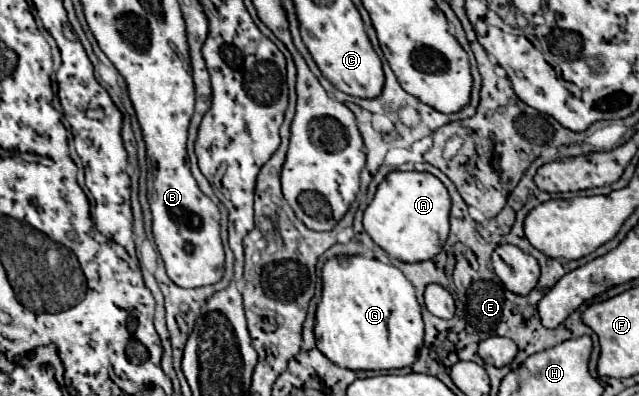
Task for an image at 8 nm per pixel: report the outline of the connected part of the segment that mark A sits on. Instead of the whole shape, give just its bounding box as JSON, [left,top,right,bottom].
[364,172,450,262]

